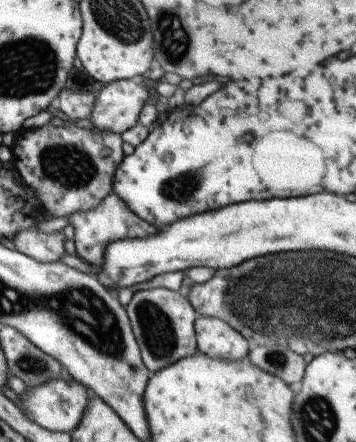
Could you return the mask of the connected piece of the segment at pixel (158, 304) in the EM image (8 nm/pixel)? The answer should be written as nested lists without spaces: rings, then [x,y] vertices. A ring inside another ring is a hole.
[[[149,288],[134,292],[126,310],[130,327],[137,343],[141,360],[147,370],[153,374],[159,368],[173,364],[175,360],[195,354],[194,308],[183,296],[165,288]]]

